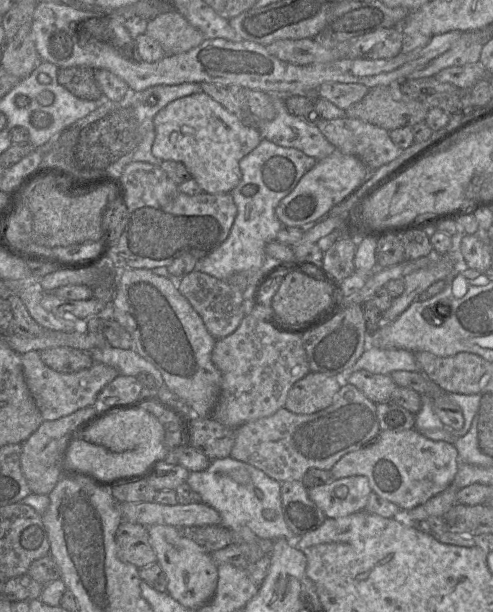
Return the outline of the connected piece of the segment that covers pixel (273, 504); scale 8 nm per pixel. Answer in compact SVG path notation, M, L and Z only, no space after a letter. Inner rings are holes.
M229 456L212 460L209 467L203 471L190 472L186 482L200 496L201 502L213 507L220 514L222 526L231 531L246 527L261 539L285 538L290 546L297 548L298 537L301 536L296 536L284 520L281 483L263 471ZM238 468L244 468L250 473L251 480L248 484L238 484L230 478L229 472ZM264 509L275 510L275 518L265 519L262 513Z

